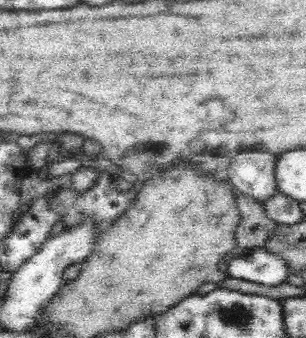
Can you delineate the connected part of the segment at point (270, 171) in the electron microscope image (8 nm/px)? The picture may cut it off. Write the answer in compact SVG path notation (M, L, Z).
M243 152L232 160L226 175L238 192L264 205L279 192L276 160L269 152Z

